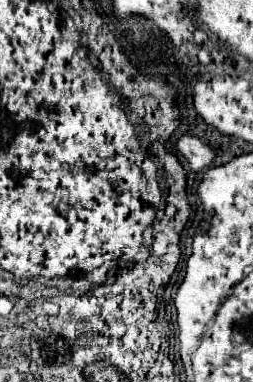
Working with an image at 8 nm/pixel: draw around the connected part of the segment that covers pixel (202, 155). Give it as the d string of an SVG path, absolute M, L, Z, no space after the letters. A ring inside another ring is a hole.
M180 136L172 148L174 148L174 152L182 154L188 160L188 164L194 172L206 168L214 160L214 152L210 150L210 146L206 146L202 140L198 140L194 136Z

